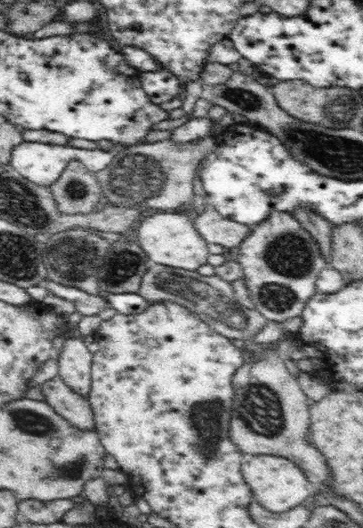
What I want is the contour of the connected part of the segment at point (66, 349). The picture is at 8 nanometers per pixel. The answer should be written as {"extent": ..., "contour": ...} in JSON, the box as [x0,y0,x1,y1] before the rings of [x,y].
{"extent":[56,335,93,397],"contour":[[[78,335],[66,337],[64,343],[56,356],[59,361],[58,376],[75,393],[86,397],[91,388],[93,354],[88,351],[85,340]]]}

